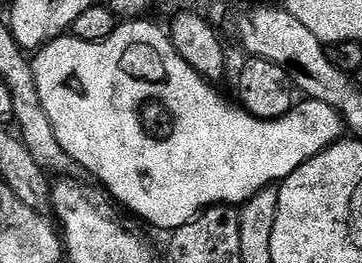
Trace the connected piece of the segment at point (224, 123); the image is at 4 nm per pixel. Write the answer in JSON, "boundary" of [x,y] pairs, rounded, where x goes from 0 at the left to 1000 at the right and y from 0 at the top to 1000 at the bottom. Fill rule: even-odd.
{"boundary":[[[359,68],[329,87],[326,110],[293,152],[279,152],[273,167],[215,152],[202,129],[169,137],[160,152],[146,152],[144,163],[105,186],[88,240],[99,327],[110,342],[110,388],[122,388],[122,418],[144,464],[144,494],[155,494],[155,525],[166,555],[177,555],[182,582],[204,605],[207,627],[224,650],[229,639],[232,650],[251,654],[354,802],[373,806],[387,833],[406,837],[425,867],[459,867],[456,875],[494,867],[522,837],[539,837],[550,806],[566,806],[594,776],[671,783],[727,715],[743,715],[793,684],[818,643],[840,631],[840,616],[873,601],[873,586],[934,544],[950,517],[950,475],[939,433],[928,433],[917,403],[895,403],[895,388],[837,376],[771,456],[721,456],[677,426],[655,392],[633,395],[591,338],[599,331],[583,308],[566,304],[552,278],[530,266],[530,251],[519,251],[519,236],[508,236],[508,221],[486,205],[461,110],[434,106],[414,68]]]}

